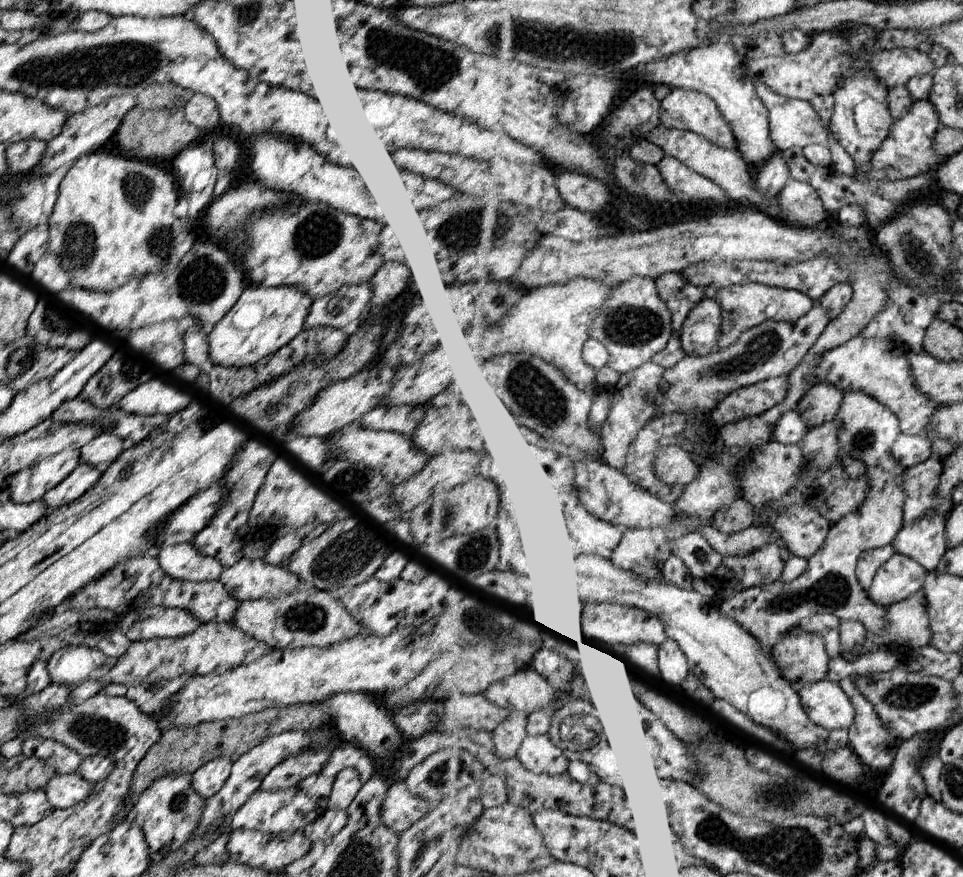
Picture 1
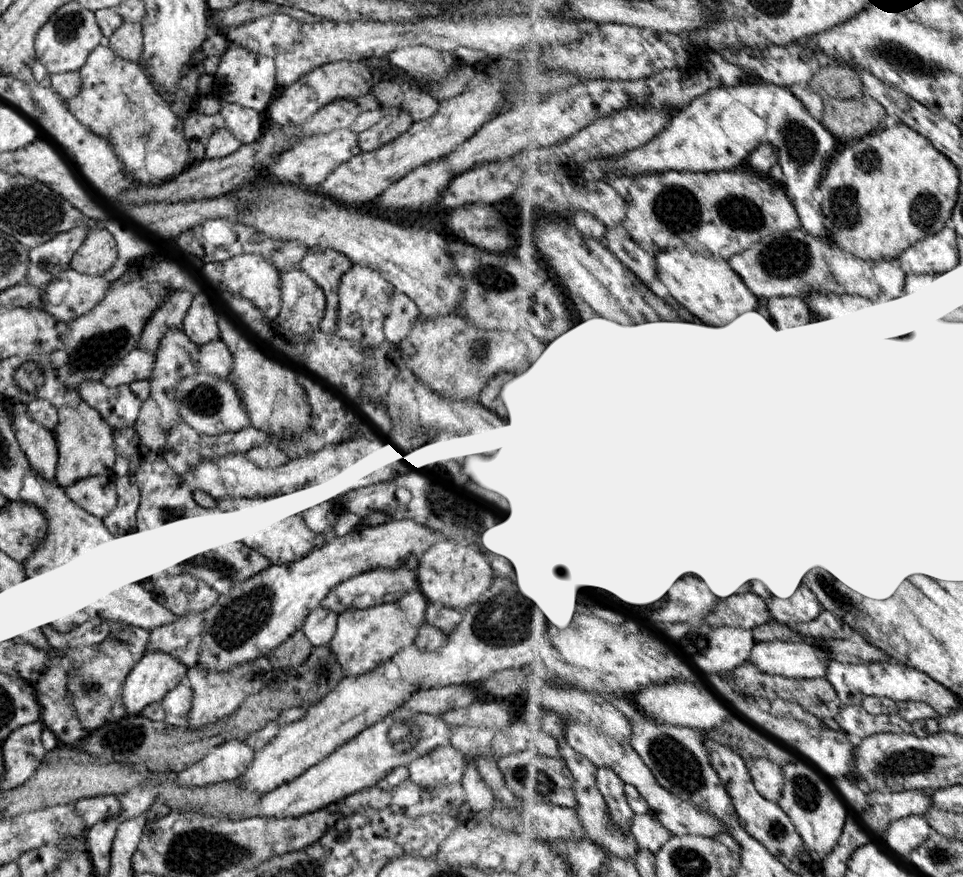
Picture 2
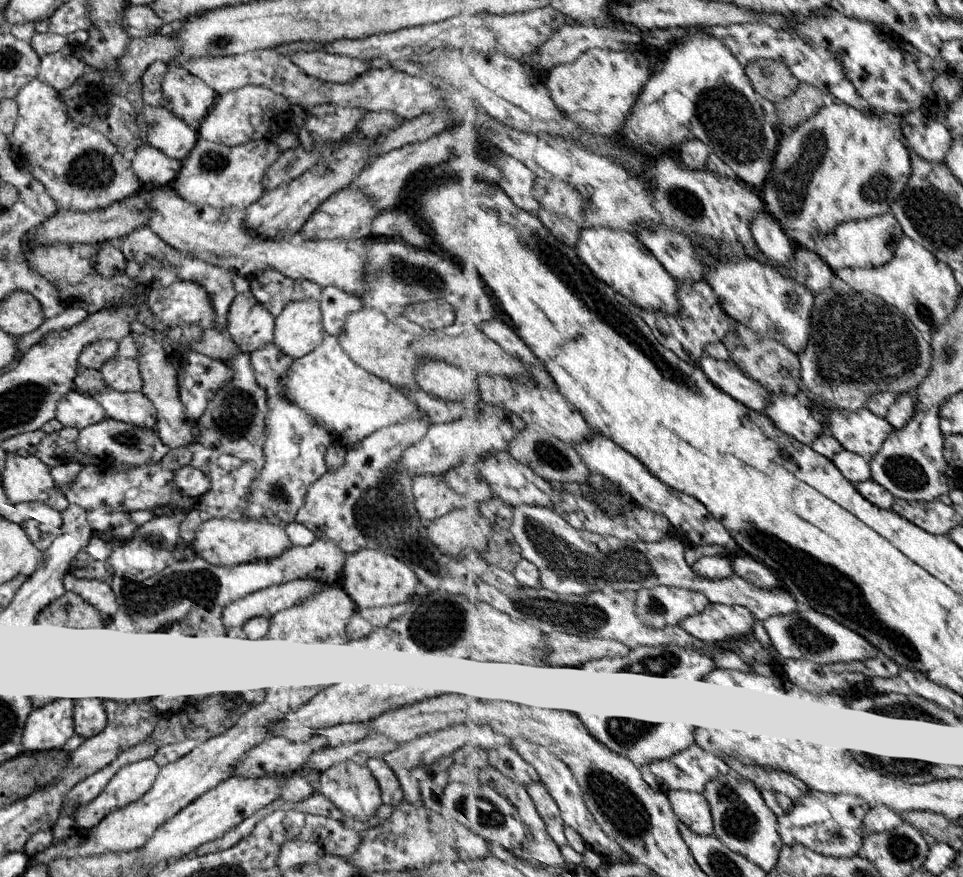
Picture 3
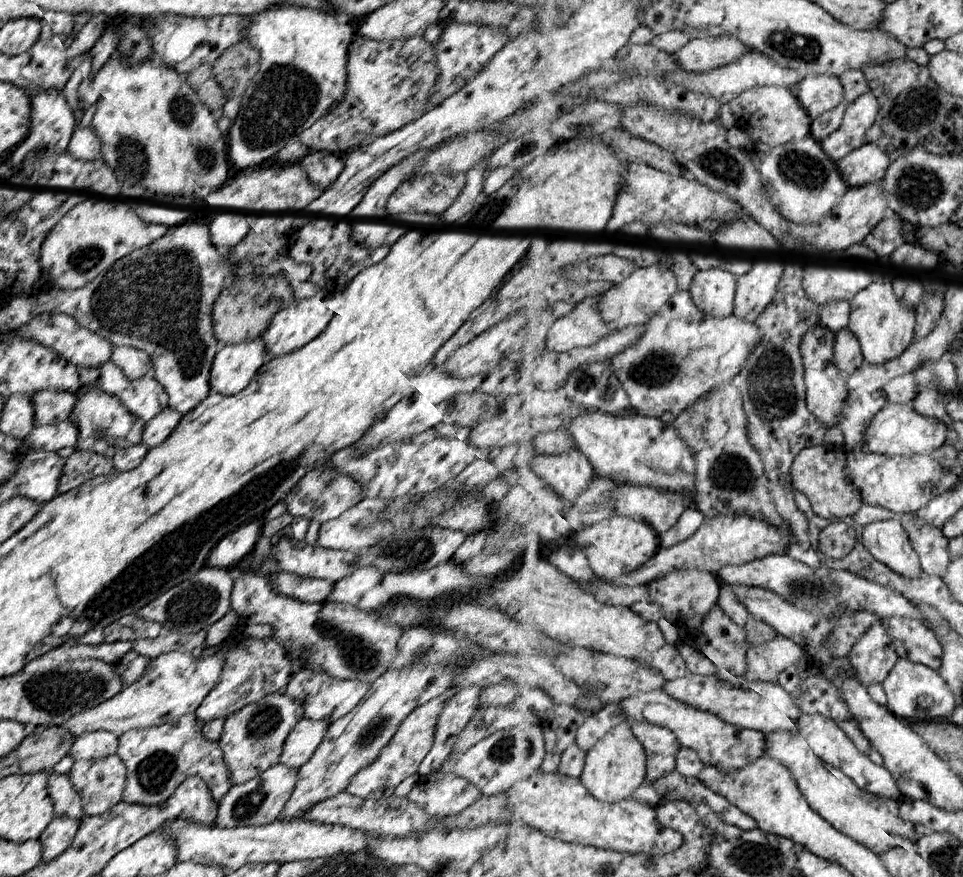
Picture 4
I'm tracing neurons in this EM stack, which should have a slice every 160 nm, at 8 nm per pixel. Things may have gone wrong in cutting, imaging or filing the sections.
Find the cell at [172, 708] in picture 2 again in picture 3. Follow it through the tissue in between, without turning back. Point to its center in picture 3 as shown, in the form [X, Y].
[88, 717]

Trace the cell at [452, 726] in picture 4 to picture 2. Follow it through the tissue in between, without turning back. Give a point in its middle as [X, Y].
[612, 788]

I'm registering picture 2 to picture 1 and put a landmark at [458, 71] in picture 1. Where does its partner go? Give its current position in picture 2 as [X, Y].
[578, 50]

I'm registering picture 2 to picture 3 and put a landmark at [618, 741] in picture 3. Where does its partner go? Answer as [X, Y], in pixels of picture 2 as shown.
[685, 704]

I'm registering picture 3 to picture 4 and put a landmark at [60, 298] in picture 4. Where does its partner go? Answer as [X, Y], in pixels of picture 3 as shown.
[954, 349]

